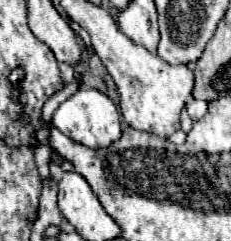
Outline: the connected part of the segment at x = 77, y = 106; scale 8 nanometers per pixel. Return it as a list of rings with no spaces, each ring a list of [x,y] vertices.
[[[79,87],[71,97],[67,97],[53,113],[51,119],[53,127],[57,127],[61,133],[71,137],[73,141],[91,147],[91,149],[101,149],[109,147],[121,137],[121,117],[117,111],[117,105],[101,91],[91,89],[91,87]]]

